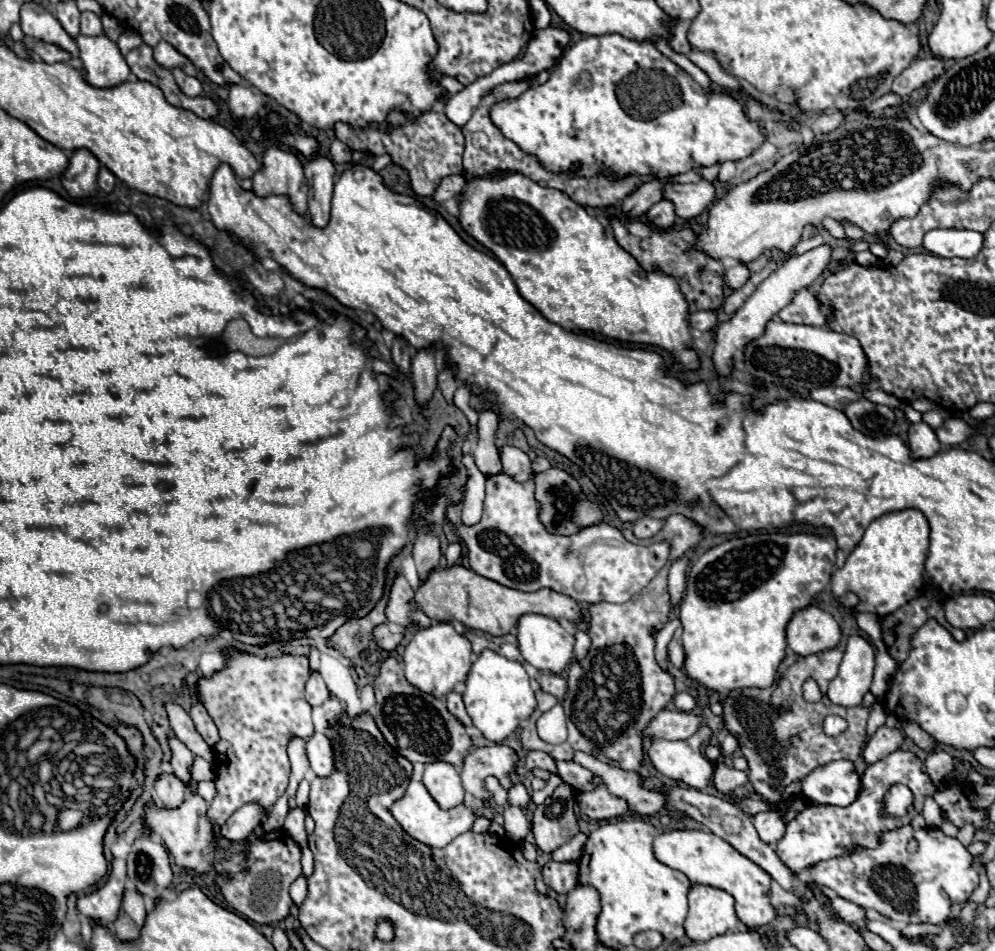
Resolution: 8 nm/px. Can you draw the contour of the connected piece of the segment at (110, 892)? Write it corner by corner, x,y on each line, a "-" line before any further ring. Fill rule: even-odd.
114,857
112,869
102,887
96,891
78,897
76,905
84,917
98,919
102,925
108,925
116,919
120,909
120,893
126,887
126,861

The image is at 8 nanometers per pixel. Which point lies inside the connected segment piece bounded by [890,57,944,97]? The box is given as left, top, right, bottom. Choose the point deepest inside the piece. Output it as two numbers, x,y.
921,71

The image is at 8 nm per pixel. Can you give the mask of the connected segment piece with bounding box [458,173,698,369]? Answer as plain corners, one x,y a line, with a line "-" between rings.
506,173
502,177
478,177
466,181
458,201
458,221
462,229
496,255
512,275
520,295
548,321
568,331
592,331
620,341
656,345
674,353
684,369
698,367
696,353
686,347
690,339
688,303
684,301
678,281
660,271
648,273
640,269
636,259
606,233
602,223
588,215
588,211
574,203
566,193
536,185
520,173

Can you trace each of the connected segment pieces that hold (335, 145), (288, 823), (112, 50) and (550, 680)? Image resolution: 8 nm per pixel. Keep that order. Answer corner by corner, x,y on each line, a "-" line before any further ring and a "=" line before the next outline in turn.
335,139
330,146
330,155
334,163
348,163
352,157
352,151
342,141
=
294,807
288,811
286,815
286,821
284,821
284,829
290,833
290,837
300,845
300,847
306,847
306,841
308,841
308,835
304,831
304,809
300,807
=
80,35
76,39
76,45
80,49
84,79
92,87
108,89
122,85
128,79
130,67
126,65
116,43
108,37
=
538,673
538,675
536,675
536,681
538,681
538,685
540,685
542,691
552,693
552,695
556,695
558,699
564,697
566,681
564,681
562,675
556,675
556,673

